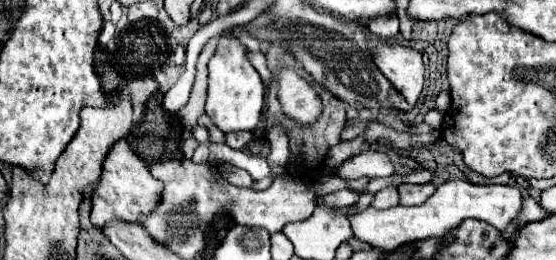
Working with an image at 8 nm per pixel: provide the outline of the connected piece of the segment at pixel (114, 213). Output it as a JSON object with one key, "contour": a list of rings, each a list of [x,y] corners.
{"contour":[[[120,139],[106,157],[102,179],[98,181],[98,187],[92,195],[92,225],[98,231],[104,231],[108,223],[116,221],[128,221],[128,223],[140,223],[142,215],[148,215],[156,209],[156,205],[162,199],[162,183],[154,179],[146,167],[146,163],[132,153],[128,143]]]}

